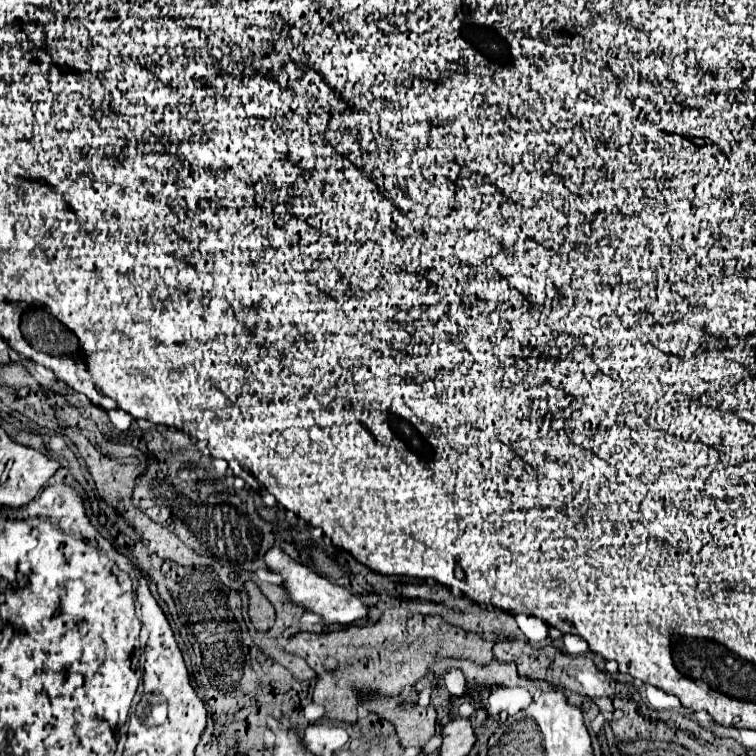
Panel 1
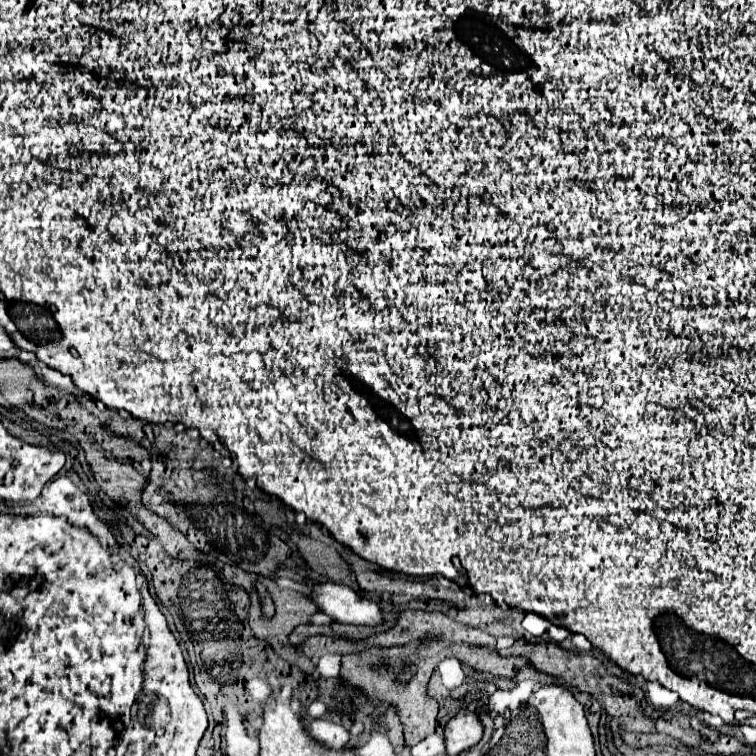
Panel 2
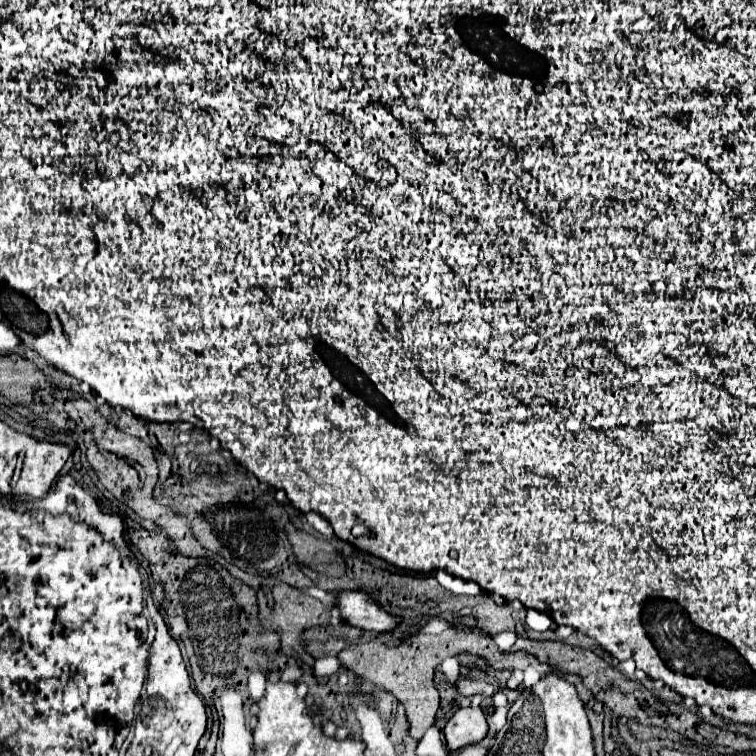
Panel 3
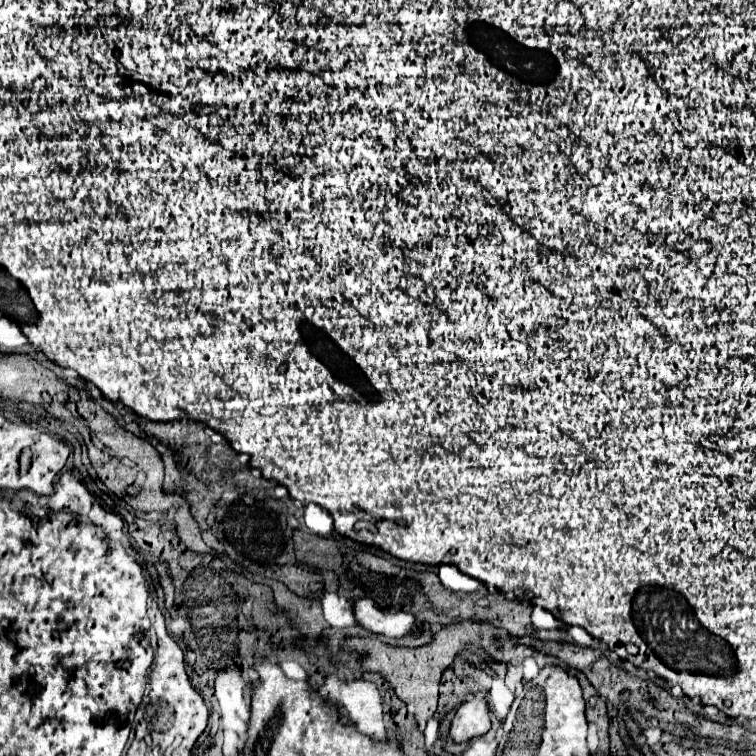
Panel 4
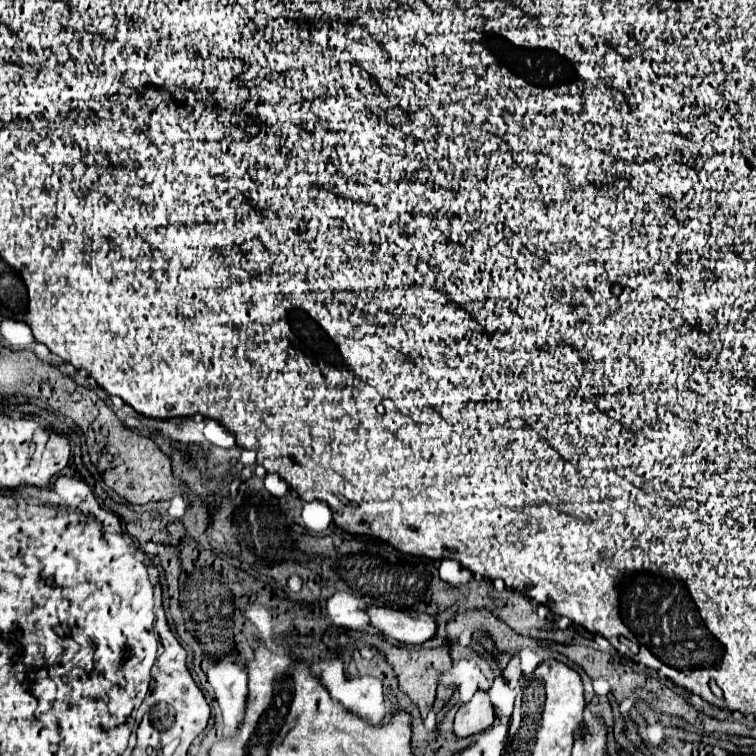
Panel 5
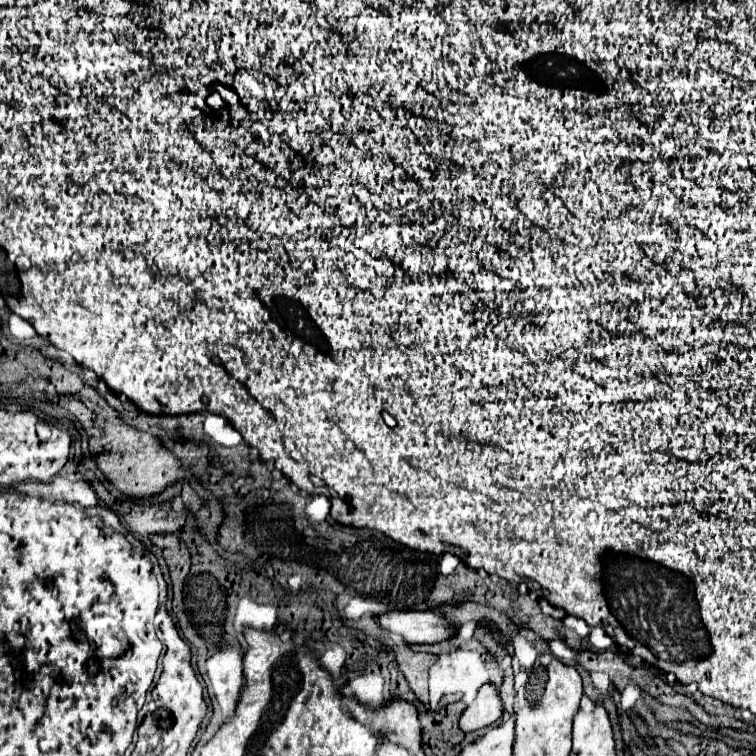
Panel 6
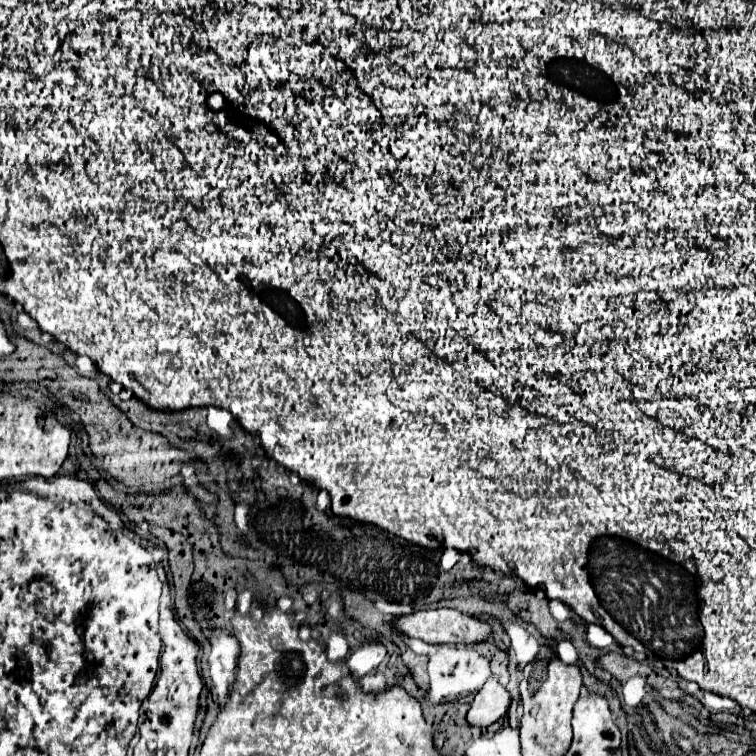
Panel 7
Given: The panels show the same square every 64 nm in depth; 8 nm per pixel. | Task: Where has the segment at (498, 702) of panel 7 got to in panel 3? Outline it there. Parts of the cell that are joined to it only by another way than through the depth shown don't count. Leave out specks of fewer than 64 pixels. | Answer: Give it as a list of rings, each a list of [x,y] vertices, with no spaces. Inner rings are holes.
[[[462,706],[448,720],[444,734],[448,742],[448,750],[460,750],[470,744],[478,744],[488,732],[486,716],[480,706]]]

